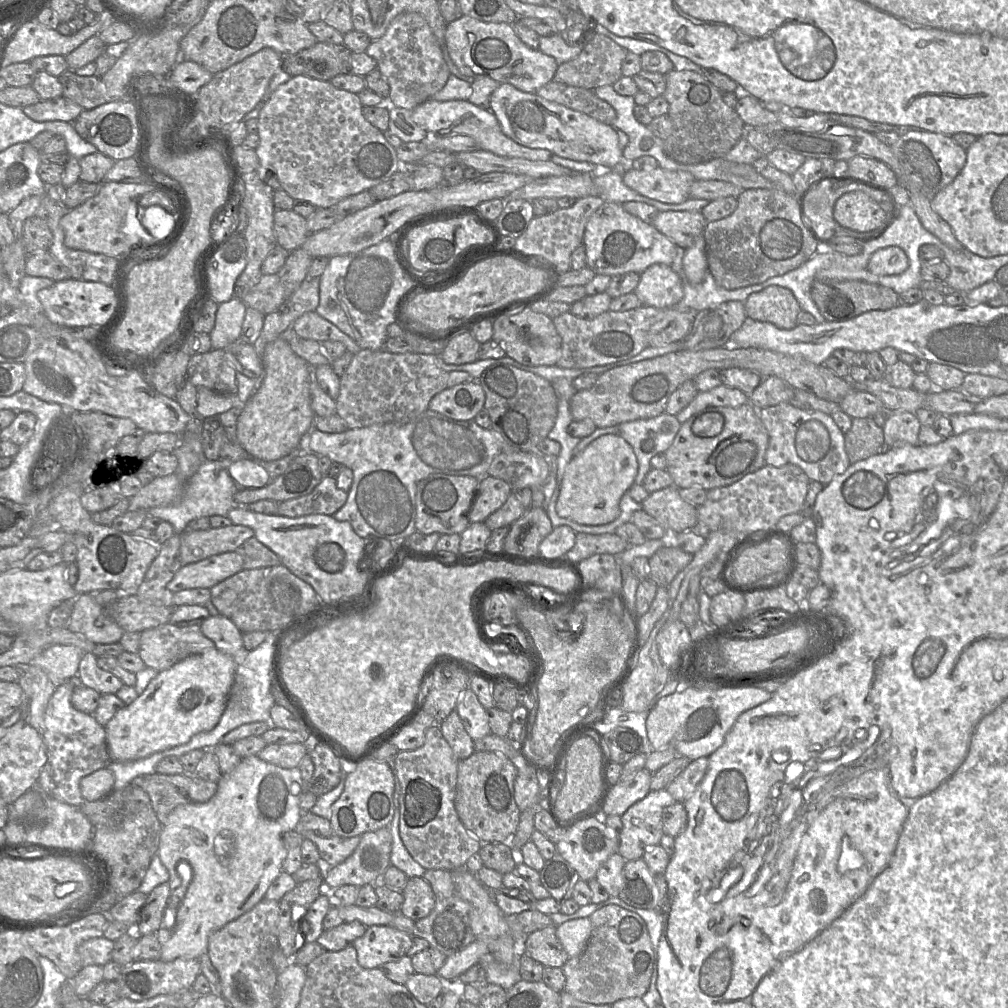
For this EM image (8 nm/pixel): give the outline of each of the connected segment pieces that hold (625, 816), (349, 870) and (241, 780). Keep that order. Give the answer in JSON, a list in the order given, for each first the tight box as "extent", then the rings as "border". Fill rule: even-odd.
[{"extent":[618,789,676,860],"border":[[[665,789],[650,791],[621,815],[618,853],[626,860],[637,860],[660,843],[665,834],[662,825],[664,808],[676,800]]]},{"extent":[324,827,392,891],"border":[[[388,827],[360,835],[354,852],[342,863],[324,868],[325,891],[332,891],[343,885],[357,887],[377,884],[390,866],[392,836]]]},{"extent":[157,755,307,962],"border":[[[253,755],[242,758],[239,765],[232,772],[222,775],[217,782],[216,794],[208,802],[179,805],[169,814],[166,823],[162,826],[158,849],[158,855],[169,873],[170,885],[169,903],[164,913],[165,926],[157,931],[157,936],[161,944],[161,955],[159,957],[161,961],[169,962],[177,958],[198,959],[199,956],[208,952],[209,938],[214,932],[252,909],[264,898],[271,883],[283,871],[282,864],[287,856],[287,851],[283,843],[283,834],[296,829],[299,819],[303,814],[299,807],[299,802],[306,791],[307,783],[301,778],[298,767],[290,769],[281,768],[261,760],[257,755]],[[292,783],[297,783],[300,786],[300,794],[294,795],[291,793]]]}]

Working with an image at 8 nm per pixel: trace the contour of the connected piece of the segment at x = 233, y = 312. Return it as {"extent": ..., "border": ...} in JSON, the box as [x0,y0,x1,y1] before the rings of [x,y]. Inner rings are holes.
{"extent":[209,297,246,349],"border":[[[237,297],[218,304],[216,321],[209,333],[212,349],[226,349],[240,341],[246,305]]]}

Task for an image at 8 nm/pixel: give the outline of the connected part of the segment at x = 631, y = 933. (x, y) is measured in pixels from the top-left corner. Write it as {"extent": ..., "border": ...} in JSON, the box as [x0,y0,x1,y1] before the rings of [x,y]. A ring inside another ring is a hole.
{"extent":[562,905,656,1005],"border":[[[615,905],[604,906],[589,916],[591,933],[582,953],[568,958],[562,967],[564,992],[594,1005],[612,1005],[629,998],[642,998],[655,969],[656,950],[646,922],[636,913]]]}

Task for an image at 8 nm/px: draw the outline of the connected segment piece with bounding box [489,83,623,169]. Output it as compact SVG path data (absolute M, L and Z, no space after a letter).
M503 83L492 93L490 108L503 133L518 144L534 149L546 149L562 158L585 161L600 168L614 168L623 158L617 131L582 112L548 101L536 93L518 90Z

